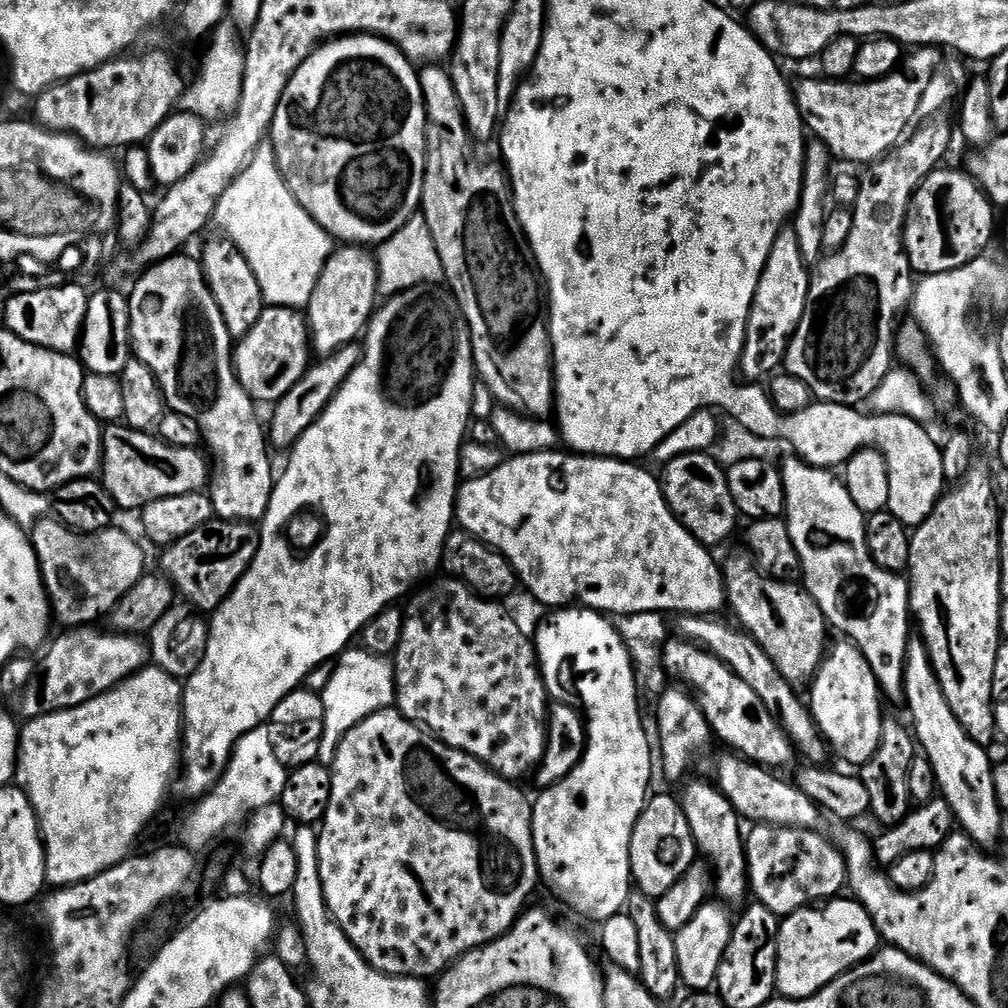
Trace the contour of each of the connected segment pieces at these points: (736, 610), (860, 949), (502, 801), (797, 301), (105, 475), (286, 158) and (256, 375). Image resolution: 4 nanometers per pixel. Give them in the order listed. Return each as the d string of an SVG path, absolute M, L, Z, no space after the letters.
M744 556L734 557L722 568L727 607L740 619L739 627L762 646L782 678L793 686L807 685L824 661L830 625L818 602L799 583L773 580L757 571L753 561Z
M833 898L823 906L809 906L800 909L798 912L792 912L789 916L783 917L780 921L780 932L776 936L776 990L781 997L790 1000L805 1000L810 998L816 992L821 992L826 985L830 982L834 982L834 978L838 978L843 972L848 972L850 969L856 967L857 964L861 964L863 960L869 960L872 955L878 951L881 947L882 941L880 938L880 931L874 926L874 922L870 918L870 914L859 904L854 898Z
M395 707L383 708L380 712L370 714L370 718L366 718L362 722L358 722L358 726L354 726L342 738L342 742L336 747L336 757L330 766L332 769L332 789L330 790L330 806L326 810L322 821L322 827L319 829L318 835L318 866L320 867L320 877L322 878L322 890L326 898L326 906L332 919L338 922L338 926L346 934L346 938L357 950L362 954L362 958L366 958L366 962L370 962L370 966L374 966L380 972L385 972L388 976L414 976L417 978L439 977L444 971L452 967L460 957L465 956L468 952L472 952L475 948L482 948L486 944L491 944L499 936L505 936L512 925L520 919L524 903L528 900L528 895L535 890L536 884L540 880L540 871L536 865L536 851L534 850L534 838L532 837L532 804L522 793L519 792L517 785L513 781L504 779L497 772L485 766L480 760L476 760L470 754L466 754L462 750L454 750L450 746L446 746L442 741L437 740L431 732L420 727L419 724L413 724L411 720L407 720Z
M792 230L781 232L758 278L758 290L754 290L747 336L740 357L741 375L744 374L752 380L750 382L760 381L758 379L772 371L775 373L783 365L785 350L806 310L806 298L810 290L810 268L807 268L804 262L806 256L794 232Z
M120 422L109 423L103 429L103 434L102 483L110 498L114 498L117 509L143 510L158 498L174 498L178 494L205 491L210 480L210 464L203 451L175 448L155 435L139 432Z
M349 34L337 36L316 48L298 66L282 94L282 102L278 102L278 110L274 114L274 122L270 129L270 143L276 161L280 167L280 177L286 182L290 194L294 194L296 201L326 230L333 241L344 246L379 246L385 244L410 218L421 211L422 182L426 174L426 106L422 98L422 86L417 65L407 60L389 40L380 36L367 34Z
M265 307L262 318L254 322L250 334L239 337L234 349L238 382L260 406L275 405L308 373L314 360L305 313L294 308Z

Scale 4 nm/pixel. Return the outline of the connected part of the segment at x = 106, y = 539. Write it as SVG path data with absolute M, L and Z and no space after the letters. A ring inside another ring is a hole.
M45 518L30 529L30 539L55 619L59 623L61 620L68 630L95 625L95 620L103 616L105 619L124 595L146 575L144 552L139 542L127 536L120 526L81 534L73 532L55 518Z

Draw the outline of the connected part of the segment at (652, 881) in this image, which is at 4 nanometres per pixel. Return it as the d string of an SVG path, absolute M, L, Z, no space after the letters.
M653 795L645 804L638 822L634 826L634 834L630 842L630 866L632 867L632 879L635 887L642 894L658 898L686 874L686 870L697 859L698 853L696 843L692 837L690 826L686 822L686 814L680 808L679 799L673 796L656 796Z

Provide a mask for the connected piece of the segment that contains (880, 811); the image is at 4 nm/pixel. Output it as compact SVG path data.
M892 718L885 719L882 726L882 740L870 762L866 762L858 772L862 786L870 794L868 811L871 819L876 819L880 826L891 826L908 817L913 807L910 794L910 762L918 754L918 745L907 723L899 724Z

